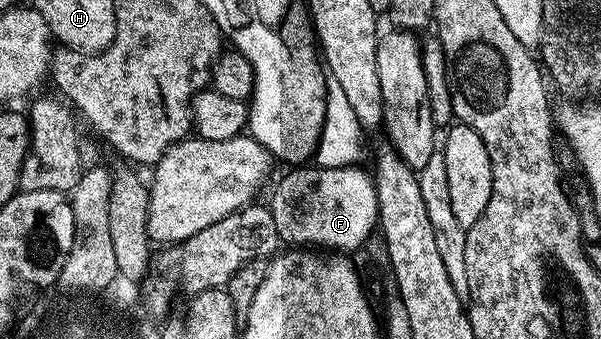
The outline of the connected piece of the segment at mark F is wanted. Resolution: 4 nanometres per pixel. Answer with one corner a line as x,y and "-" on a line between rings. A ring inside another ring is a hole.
303,165
287,171
287,175
273,191
269,208
277,226
280,240
293,247
327,247
339,253
350,253
368,242
367,237
378,224
379,204
377,203
374,178
354,165
341,168
322,168

